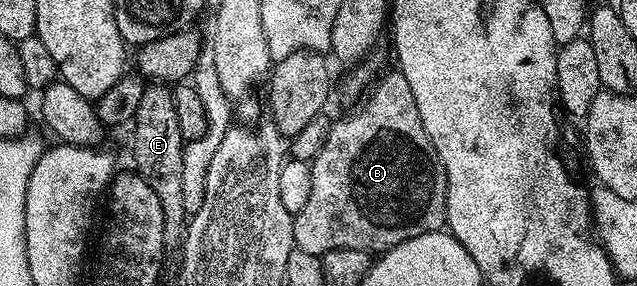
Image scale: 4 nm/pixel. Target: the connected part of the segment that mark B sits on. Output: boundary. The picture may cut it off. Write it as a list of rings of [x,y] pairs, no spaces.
[[[397,69],[385,72],[376,81],[375,88],[373,87],[374,83],[362,100],[364,103],[347,120],[336,118],[332,122],[329,137],[325,141],[325,145],[321,145],[321,153],[317,153],[317,157],[310,162],[313,185],[309,192],[309,202],[302,207],[301,213],[297,213],[293,217],[293,237],[298,250],[320,257],[333,249],[361,249],[368,253],[382,253],[413,237],[421,237],[426,231],[444,230],[447,221],[447,175],[443,172],[443,164],[439,161],[433,141],[421,125],[421,113],[417,113],[417,101],[413,101],[413,89],[409,89],[409,81],[405,81],[405,77]]]

